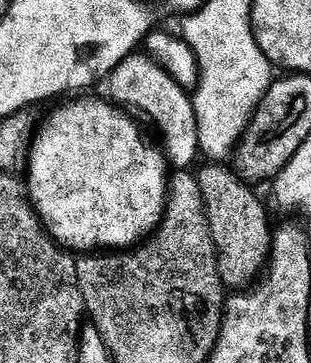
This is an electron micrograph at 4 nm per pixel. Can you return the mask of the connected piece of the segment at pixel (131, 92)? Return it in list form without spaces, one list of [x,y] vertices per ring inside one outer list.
[[[144,54],[128,56],[107,77],[109,83],[108,99],[114,105],[128,110],[130,113],[142,112],[149,120],[157,123],[161,136],[165,139],[163,151],[165,159],[174,169],[189,170],[194,166],[197,156],[202,155],[199,146],[199,126],[195,118],[192,95],[167,70],[163,70],[155,61]]]

